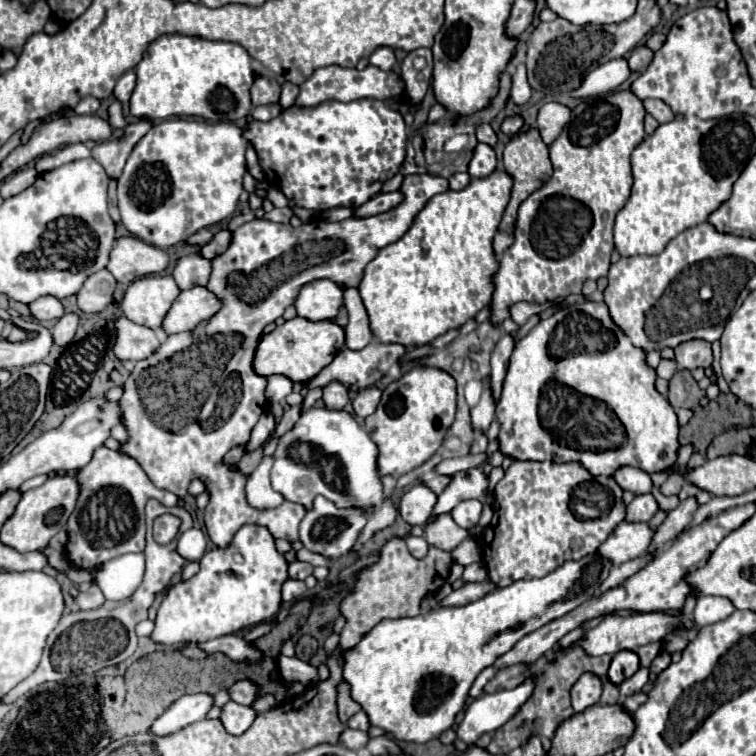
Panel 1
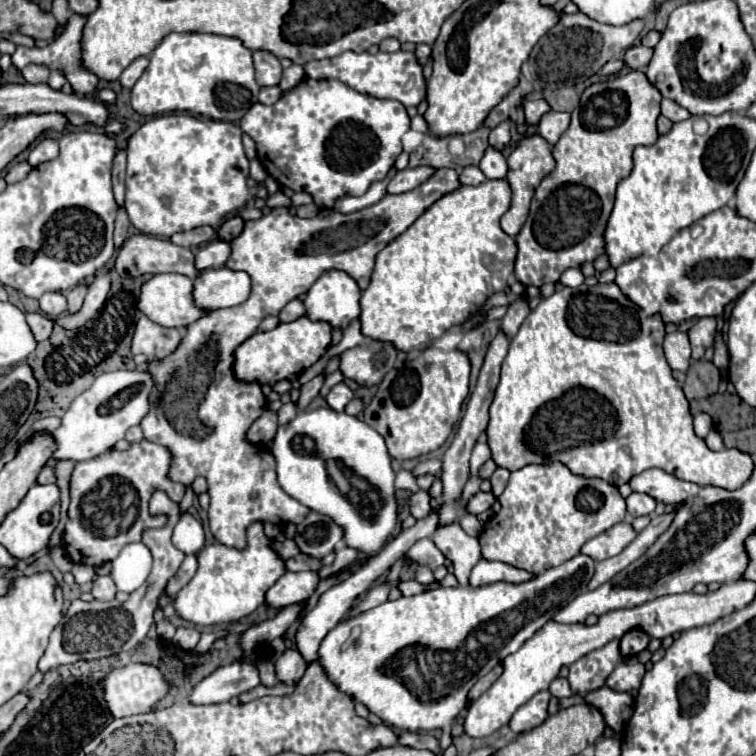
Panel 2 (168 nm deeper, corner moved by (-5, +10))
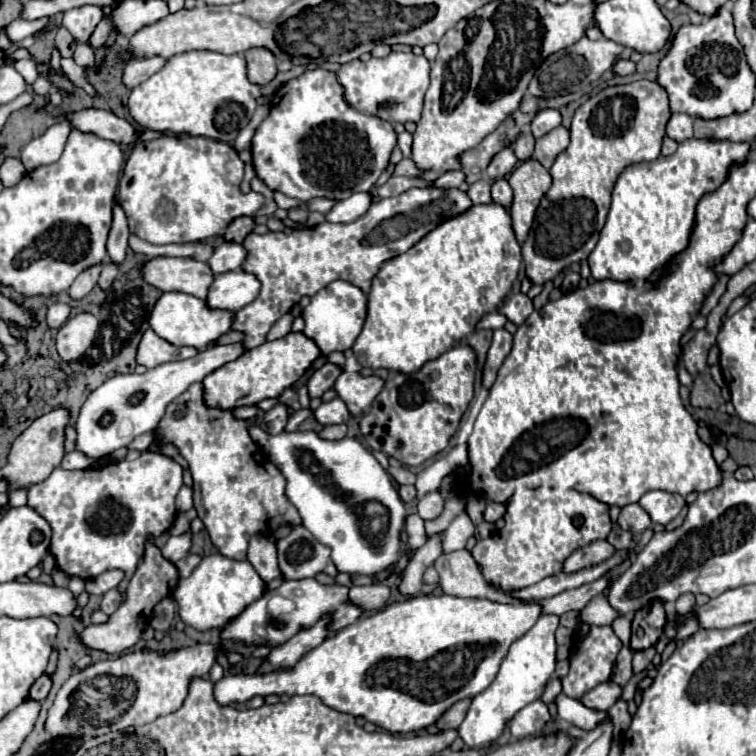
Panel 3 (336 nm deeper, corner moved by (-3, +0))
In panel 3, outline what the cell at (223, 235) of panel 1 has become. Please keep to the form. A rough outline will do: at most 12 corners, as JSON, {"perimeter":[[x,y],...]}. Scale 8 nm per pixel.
{"perimeter":[[236,218],[228,226],[224,240],[240,242],[252,232],[254,220]]}

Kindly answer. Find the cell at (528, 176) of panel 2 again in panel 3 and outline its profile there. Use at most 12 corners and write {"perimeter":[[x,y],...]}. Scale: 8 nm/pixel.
{"perimeter":[[530,158],[512,170],[512,230],[522,244],[552,176]]}

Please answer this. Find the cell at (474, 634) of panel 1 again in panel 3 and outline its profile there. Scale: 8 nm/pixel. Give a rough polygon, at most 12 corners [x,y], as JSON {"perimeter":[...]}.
{"perimeter":[[414,596],[214,700],[314,694],[392,734],[486,690],[538,602]]}

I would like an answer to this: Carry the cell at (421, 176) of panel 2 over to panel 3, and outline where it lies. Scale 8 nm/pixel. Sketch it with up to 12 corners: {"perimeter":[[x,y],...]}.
{"perimeter":[[460,170],[446,172],[432,182],[434,188],[458,188],[464,182]]}

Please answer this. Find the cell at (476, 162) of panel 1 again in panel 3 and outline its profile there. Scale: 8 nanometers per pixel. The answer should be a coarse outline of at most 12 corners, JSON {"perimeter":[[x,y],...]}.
{"perimeter":[[506,178],[492,182],[492,200],[510,208],[512,188]]}

